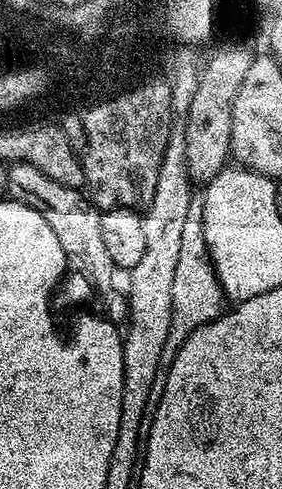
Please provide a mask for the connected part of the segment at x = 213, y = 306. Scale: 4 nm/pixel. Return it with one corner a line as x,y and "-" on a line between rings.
193,196
190,211
186,211
186,223
182,227
182,247
178,251
178,265
174,267
174,291
172,292
172,318
170,335
164,348
165,362
171,363
182,343
198,327
216,320
226,309
226,298
220,280
212,270
212,256
208,253
202,215
204,214
203,196

